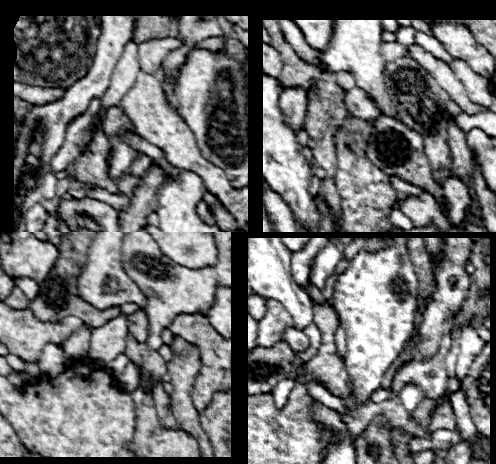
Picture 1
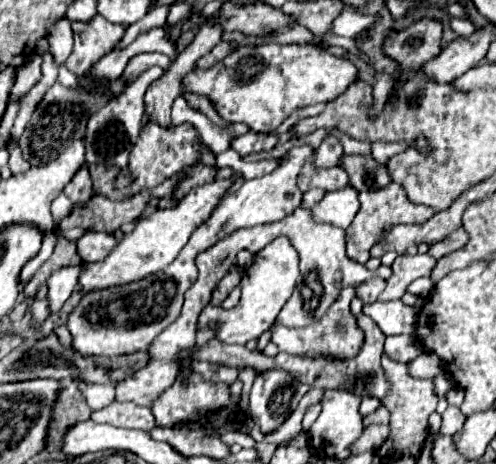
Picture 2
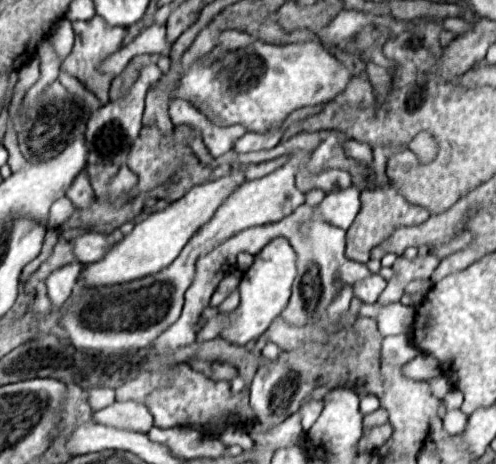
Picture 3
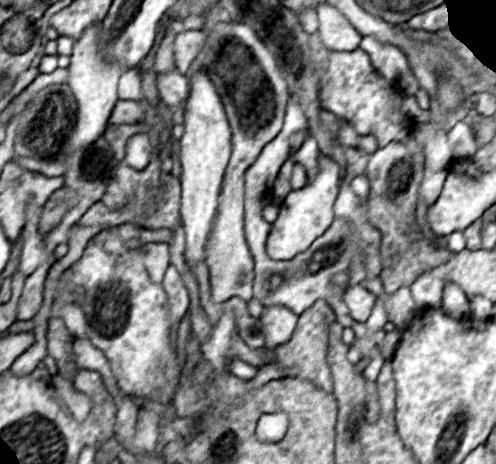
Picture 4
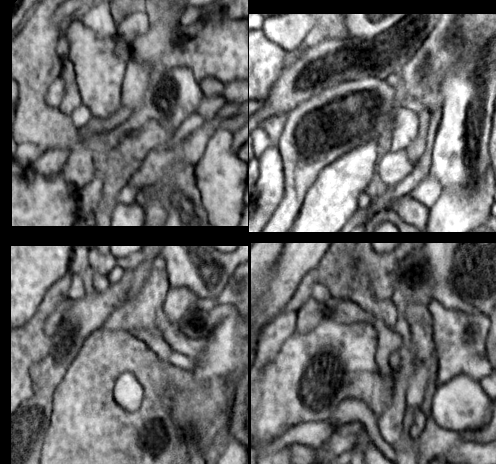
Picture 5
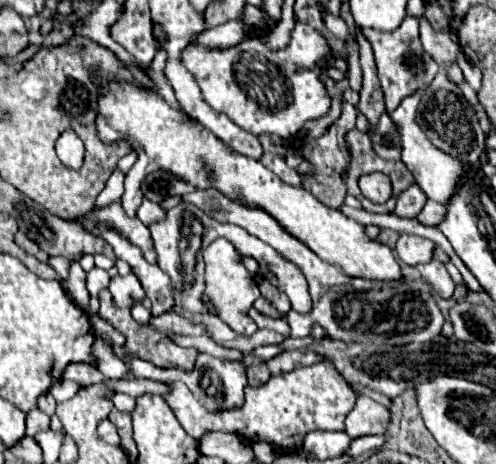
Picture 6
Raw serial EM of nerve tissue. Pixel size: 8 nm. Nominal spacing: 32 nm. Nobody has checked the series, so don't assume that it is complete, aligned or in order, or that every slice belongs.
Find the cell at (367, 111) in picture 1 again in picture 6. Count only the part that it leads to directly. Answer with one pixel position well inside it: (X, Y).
(410, 203)

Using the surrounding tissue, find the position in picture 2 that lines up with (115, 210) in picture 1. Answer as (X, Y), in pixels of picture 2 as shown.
(255, 383)

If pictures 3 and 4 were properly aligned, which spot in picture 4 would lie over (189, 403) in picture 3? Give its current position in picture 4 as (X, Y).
(359, 90)

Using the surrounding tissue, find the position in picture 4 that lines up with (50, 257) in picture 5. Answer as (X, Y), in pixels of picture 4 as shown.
(413, 359)

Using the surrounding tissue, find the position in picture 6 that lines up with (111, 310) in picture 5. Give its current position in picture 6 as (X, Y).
(86, 230)

